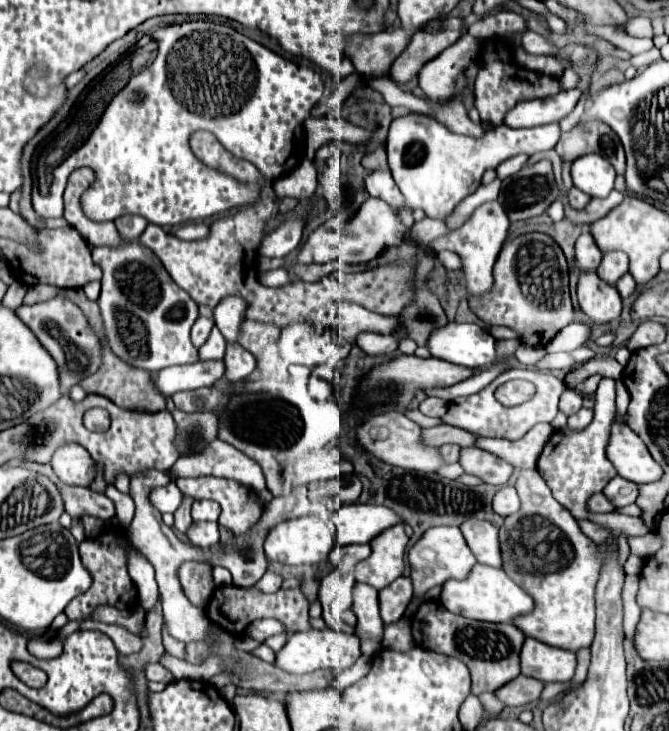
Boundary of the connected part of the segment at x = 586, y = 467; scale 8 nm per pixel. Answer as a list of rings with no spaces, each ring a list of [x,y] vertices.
[[[604,377],[598,383],[594,399],[596,399],[596,411],[594,411],[592,423],[580,431],[568,425],[556,431],[552,439],[544,445],[544,451],[538,459],[538,471],[548,483],[548,487],[552,489],[552,495],[556,497],[556,501],[562,503],[576,519],[588,519],[608,529],[614,535],[646,535],[650,527],[646,527],[642,517],[630,517],[630,515],[622,515],[616,511],[594,513],[588,509],[588,499],[594,493],[600,493],[606,487],[606,483],[618,475],[610,459],[606,459],[606,443],[610,441],[610,429],[612,429],[614,415],[616,415],[616,379]]]

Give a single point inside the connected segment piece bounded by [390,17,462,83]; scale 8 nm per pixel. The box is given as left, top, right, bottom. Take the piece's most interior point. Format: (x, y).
(424, 46)

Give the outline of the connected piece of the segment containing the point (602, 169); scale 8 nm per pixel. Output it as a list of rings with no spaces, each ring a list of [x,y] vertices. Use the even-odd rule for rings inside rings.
[[[584,155],[572,163],[574,185],[590,197],[606,197],[614,189],[614,167],[602,155]]]

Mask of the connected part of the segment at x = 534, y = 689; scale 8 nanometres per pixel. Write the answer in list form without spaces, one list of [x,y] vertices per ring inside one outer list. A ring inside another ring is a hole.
[[[518,675],[516,679],[512,679],[510,683],[506,683],[506,687],[500,687],[496,691],[496,697],[508,705],[508,707],[516,707],[516,705],[528,705],[532,701],[540,699],[544,683],[534,679],[534,677],[526,677],[526,675]]]

